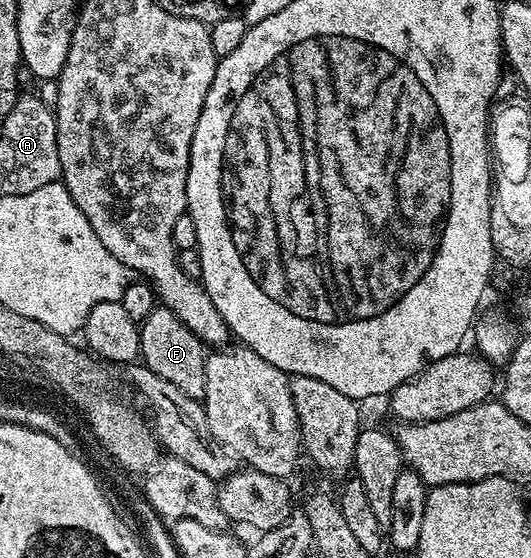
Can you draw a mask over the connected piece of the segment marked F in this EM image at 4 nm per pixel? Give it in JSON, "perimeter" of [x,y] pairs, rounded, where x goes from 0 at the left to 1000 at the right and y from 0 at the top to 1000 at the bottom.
{"perimeter":[[[305,547],[288,550],[286,559],[262,581],[264,643],[305,683],[320,683],[328,697],[343,697],[350,711],[382,717],[388,704],[388,616],[335,570],[326,557]]]}

